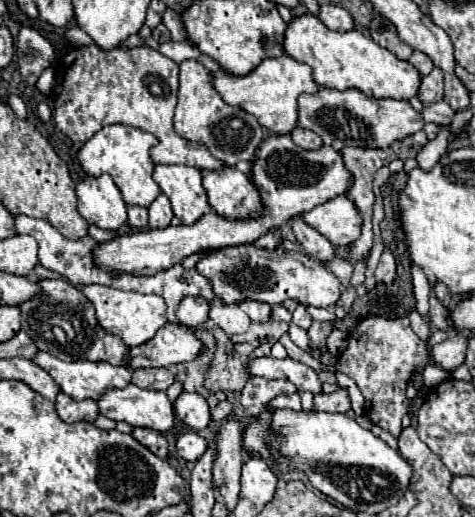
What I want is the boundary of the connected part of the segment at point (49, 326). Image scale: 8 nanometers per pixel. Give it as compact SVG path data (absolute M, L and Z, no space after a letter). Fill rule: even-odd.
M37 280L37 284L41 286L43 284L43 304L51 304L51 302L63 302L67 308L73 310L73 322L53 322L53 318L49 320L43 320L43 322L29 322L29 318L37 312L37 308L33 308L31 312L31 300L19 304L19 310L21 310L21 330L25 330L29 334L29 338L33 338L33 342L37 344L39 350L43 352L49 352L61 360L103 360L103 362L109 362L113 366L127 366L127 352L129 348L121 342L121 338L113 336L113 334L107 334L97 318L95 318L95 310L93 310L93 304L83 296L83 292L73 286L71 282L67 280Z

